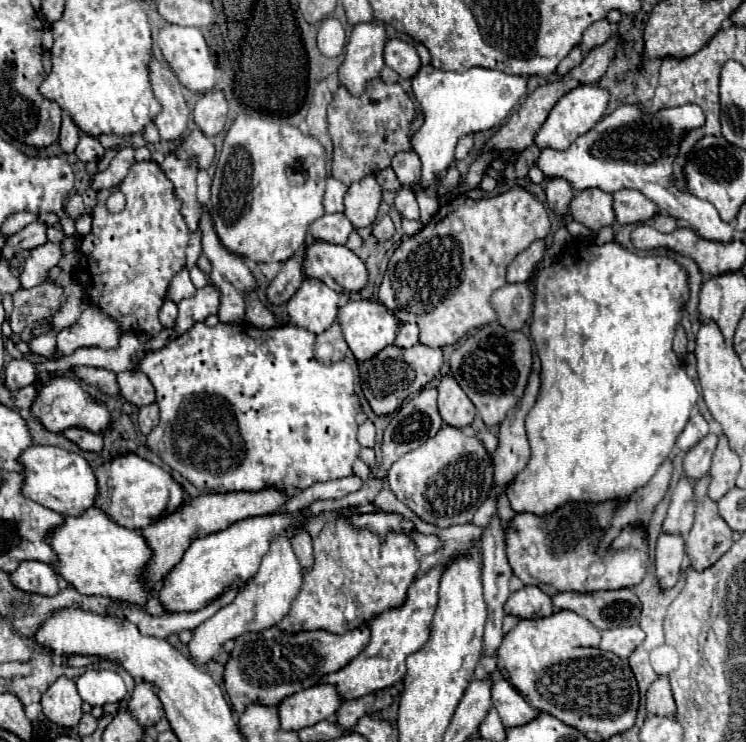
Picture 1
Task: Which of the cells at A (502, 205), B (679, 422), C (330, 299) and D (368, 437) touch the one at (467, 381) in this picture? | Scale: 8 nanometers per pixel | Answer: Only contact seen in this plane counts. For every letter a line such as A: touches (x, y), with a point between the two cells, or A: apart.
A: touches (475, 329)
B: touches (532, 345)
C: apart
D: apart

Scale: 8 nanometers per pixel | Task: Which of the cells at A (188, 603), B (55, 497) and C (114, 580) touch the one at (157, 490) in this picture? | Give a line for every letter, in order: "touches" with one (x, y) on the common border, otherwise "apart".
A: apart
B: touches (97, 486)
C: touches (116, 521)

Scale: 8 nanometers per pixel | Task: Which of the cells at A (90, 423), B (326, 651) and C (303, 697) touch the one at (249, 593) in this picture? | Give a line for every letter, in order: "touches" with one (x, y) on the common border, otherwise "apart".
A: apart
B: touches (255, 632)
C: apart

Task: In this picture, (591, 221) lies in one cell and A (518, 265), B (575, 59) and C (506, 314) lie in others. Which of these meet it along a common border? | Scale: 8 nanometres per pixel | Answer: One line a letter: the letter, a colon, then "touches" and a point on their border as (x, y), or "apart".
A: apart
B: apart
C: apart

